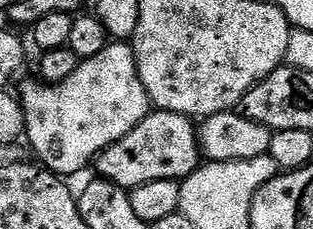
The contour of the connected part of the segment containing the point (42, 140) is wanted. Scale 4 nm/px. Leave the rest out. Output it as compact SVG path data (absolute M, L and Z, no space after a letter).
M125 41L110 42L103 53L81 60L79 69L61 83L29 82L22 82L19 87L19 98L25 110L25 139L33 146L40 166L48 167L53 174L62 177L77 175L88 163L90 166L101 152L127 137L127 133L146 119L151 110L149 94L139 77L135 53Z

